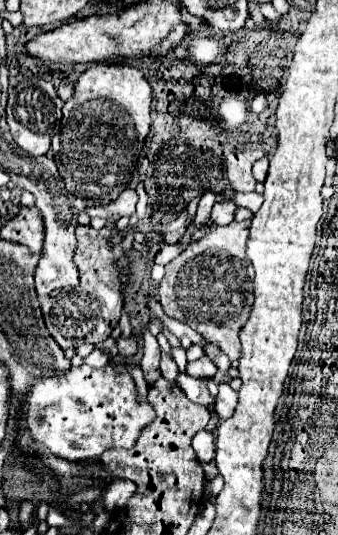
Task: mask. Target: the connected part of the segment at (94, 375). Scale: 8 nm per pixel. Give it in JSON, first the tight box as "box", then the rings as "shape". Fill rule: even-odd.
{"box":[26,364,156,462],"shape":[[[82,364],[70,366],[64,374],[38,378],[28,396],[26,416],[34,442],[44,444],[58,458],[78,462],[78,458],[98,458],[110,448],[132,448],[142,428],[154,422],[156,412],[150,410],[148,400],[138,400],[138,390],[130,374],[116,374],[110,364],[100,370]],[[38,416],[44,416],[42,424]]]}

